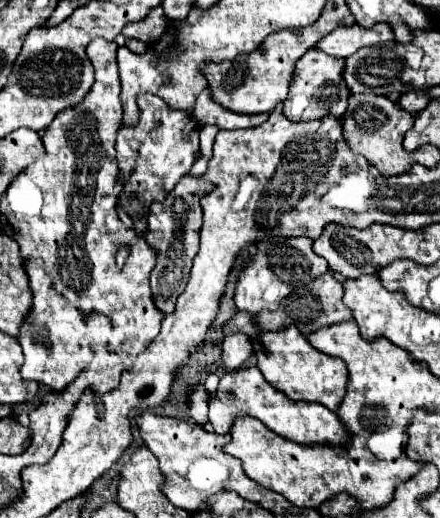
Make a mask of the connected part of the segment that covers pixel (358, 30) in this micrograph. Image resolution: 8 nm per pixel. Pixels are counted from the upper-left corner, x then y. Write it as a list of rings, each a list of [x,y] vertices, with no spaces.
[[[353,24],[353,26],[339,26],[339,30],[333,30],[325,38],[321,38],[315,44],[315,50],[321,50],[335,58],[347,58],[363,46],[375,46],[379,42],[389,40],[393,40],[389,26],[379,24],[373,28],[363,28],[359,24]]]

